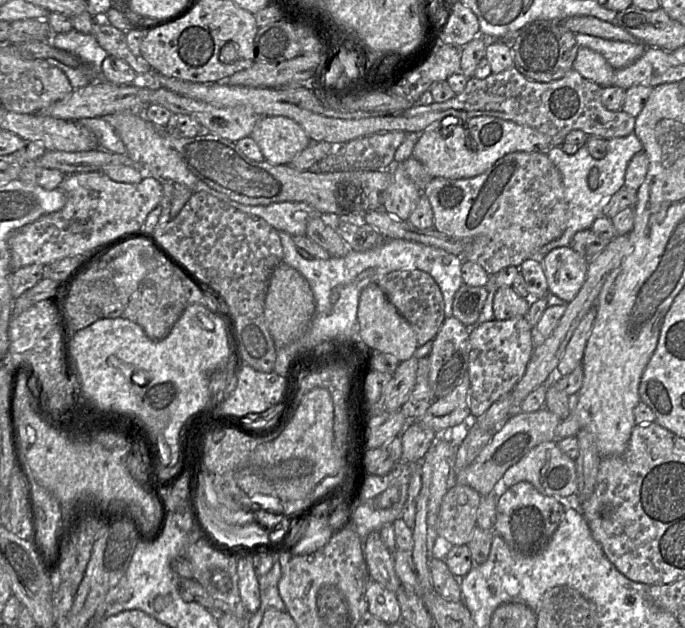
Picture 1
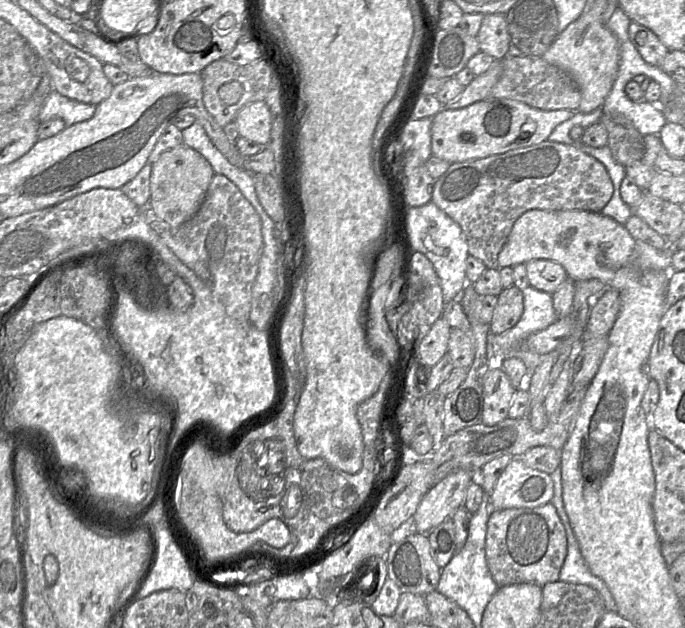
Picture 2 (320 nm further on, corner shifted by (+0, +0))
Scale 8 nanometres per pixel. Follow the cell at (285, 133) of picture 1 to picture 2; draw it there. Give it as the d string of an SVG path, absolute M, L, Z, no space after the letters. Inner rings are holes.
M265 101L246 105L238 112L234 121L240 137L260 145L266 145L269 142L272 117Z

